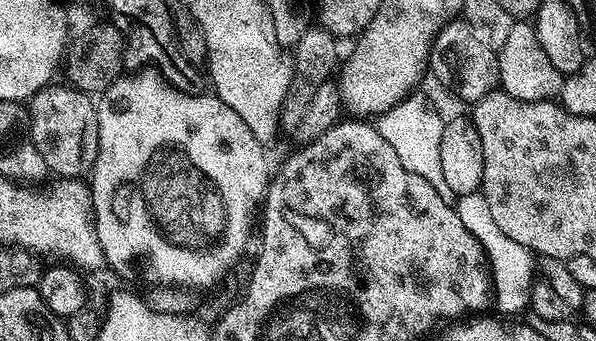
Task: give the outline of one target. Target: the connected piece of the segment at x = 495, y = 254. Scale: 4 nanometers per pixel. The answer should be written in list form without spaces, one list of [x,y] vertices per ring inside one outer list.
[[[480,191],[459,198],[456,208],[461,223],[467,227],[468,231],[472,231],[486,252],[487,262],[491,270],[495,308],[498,307],[499,311],[504,313],[502,315],[506,317],[522,310],[526,311],[529,308],[531,291],[536,279],[536,263],[532,261],[534,257],[531,250],[516,243],[514,239],[509,239],[508,235],[500,230],[492,217],[492,211],[488,208],[486,197]]]

